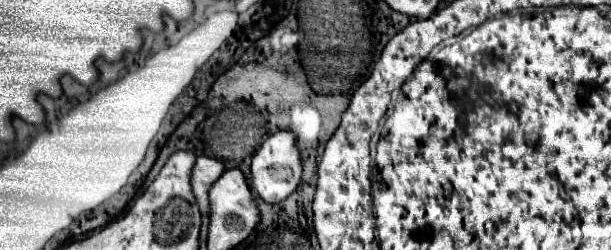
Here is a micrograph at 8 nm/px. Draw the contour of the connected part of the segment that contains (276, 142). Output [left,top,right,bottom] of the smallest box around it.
[252,132,302,204]

